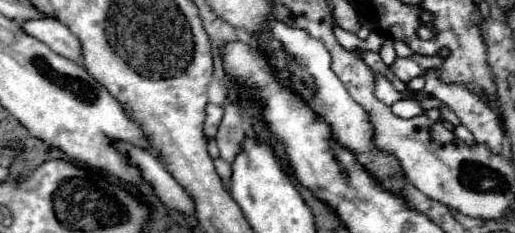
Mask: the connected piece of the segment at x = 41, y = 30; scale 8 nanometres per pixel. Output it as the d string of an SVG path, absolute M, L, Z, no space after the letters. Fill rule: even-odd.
M47 17L47 19L35 19L35 21L23 21L25 33L31 37L37 37L43 41L51 51L59 53L61 57L67 57L75 63L83 63L81 55L81 41L57 19Z

